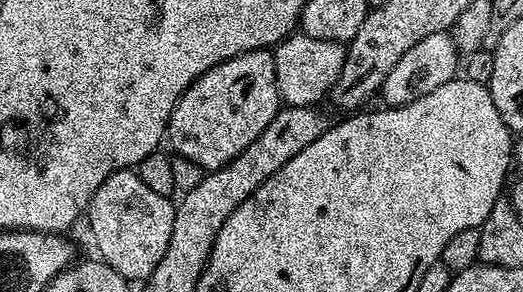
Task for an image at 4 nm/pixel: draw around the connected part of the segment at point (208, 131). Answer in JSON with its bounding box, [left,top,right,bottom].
[167,50,281,173]

